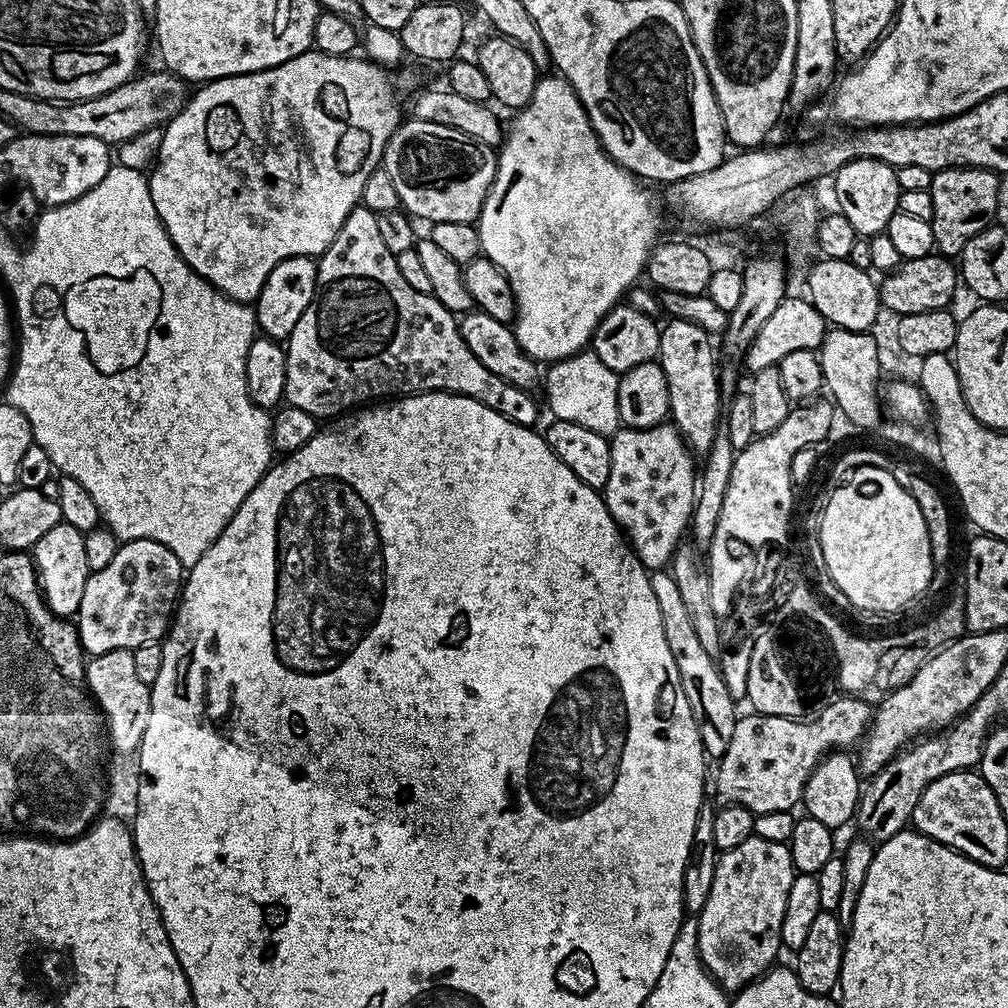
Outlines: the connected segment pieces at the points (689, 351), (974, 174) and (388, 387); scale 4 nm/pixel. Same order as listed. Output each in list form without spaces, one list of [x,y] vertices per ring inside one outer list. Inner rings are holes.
[[[669,319],[667,323],[660,330],[658,363],[662,366],[662,374],[666,374],[666,386],[670,386],[670,420],[693,453],[707,454],[722,414],[720,372],[716,368],[716,352],[712,349],[714,340],[706,330],[702,330],[702,326],[696,326],[694,322]]]
[[[944,168],[932,177],[934,214],[930,221],[939,255],[959,257],[961,250],[974,234],[989,227],[1000,204],[1000,180],[989,168]]]
[[[357,206],[346,218],[346,222],[342,222],[342,230],[338,230],[334,242],[330,242],[330,246],[318,258],[316,266],[316,293],[310,302],[310,306],[306,306],[306,314],[302,314],[302,318],[298,318],[298,326],[294,326],[294,330],[288,336],[286,351],[288,357],[286,358],[284,400],[291,407],[298,410],[306,410],[306,414],[317,418],[340,415],[343,417],[349,410],[356,410],[361,406],[371,405],[373,402],[384,402],[389,398],[414,396],[418,392],[450,392],[453,396],[474,398],[478,402],[490,406],[490,410],[510,418],[510,422],[515,424],[535,425],[536,404],[531,400],[533,397],[529,393],[522,391],[518,386],[514,386],[510,382],[490,374],[490,370],[486,370],[486,366],[482,366],[482,362],[478,362],[478,358],[474,358],[474,354],[470,354],[470,346],[466,346],[466,342],[462,342],[462,334],[460,333],[457,317],[449,312],[446,306],[442,306],[442,302],[438,302],[435,296],[427,292],[414,290],[414,286],[407,284],[406,278],[402,278],[402,273],[398,271],[396,255],[390,250],[386,250],[380,231],[378,231],[376,213],[363,206]]]

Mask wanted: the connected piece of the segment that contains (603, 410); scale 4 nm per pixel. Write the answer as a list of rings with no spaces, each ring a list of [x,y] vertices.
[[[590,350],[576,352],[570,358],[555,361],[556,368],[556,413],[555,419],[566,422],[578,422],[594,434],[613,437],[622,425],[618,414],[619,375],[610,366],[602,363]]]

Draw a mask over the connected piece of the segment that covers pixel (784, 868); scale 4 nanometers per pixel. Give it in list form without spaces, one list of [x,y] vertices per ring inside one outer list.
[[[755,834],[742,846],[719,853],[710,898],[698,914],[698,950],[704,969],[725,993],[739,992],[777,963],[786,898],[797,874],[787,844],[766,842]]]

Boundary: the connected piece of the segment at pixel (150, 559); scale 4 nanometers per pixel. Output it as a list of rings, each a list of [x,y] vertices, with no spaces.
[[[130,540],[121,543],[114,558],[110,558],[110,566],[102,566],[102,570],[92,572],[86,582],[86,590],[82,590],[78,613],[81,648],[89,657],[94,657],[110,650],[133,649],[146,646],[146,642],[163,641],[174,619],[185,576],[186,569],[170,550],[166,550],[166,546],[153,540]]]

